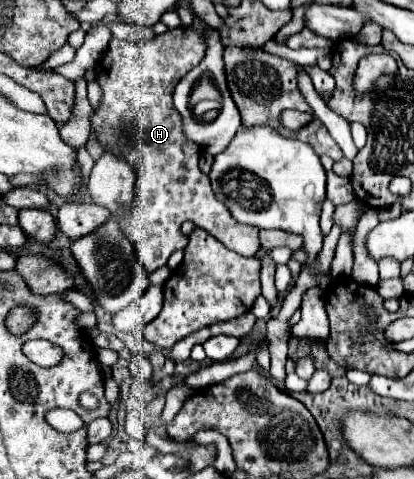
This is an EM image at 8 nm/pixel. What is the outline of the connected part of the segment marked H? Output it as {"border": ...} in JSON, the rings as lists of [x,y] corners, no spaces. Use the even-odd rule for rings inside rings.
{"border":[[[195,18],[193,26],[169,30],[143,44],[111,38],[97,66],[97,82],[103,98],[91,116],[91,126],[107,152],[113,152],[137,170],[133,214],[131,222],[123,222],[123,230],[133,240],[139,262],[149,274],[165,266],[173,250],[185,248],[185,236],[181,232],[185,220],[195,222],[241,256],[255,256],[261,248],[259,230],[237,224],[225,204],[213,196],[209,178],[197,166],[201,152],[197,144],[185,140],[181,116],[173,106],[173,88],[203,58],[205,40],[201,24]]]}

